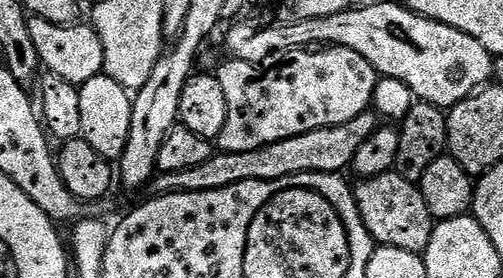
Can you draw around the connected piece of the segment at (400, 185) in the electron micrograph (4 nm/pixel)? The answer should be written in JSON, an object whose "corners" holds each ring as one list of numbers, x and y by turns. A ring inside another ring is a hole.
{"corners":[[389,172,377,178,363,179,355,187,356,206,370,232,373,243,394,248,406,248,420,254,430,244,434,219,426,208,426,200,420,195,417,183,408,182,402,175]]}

